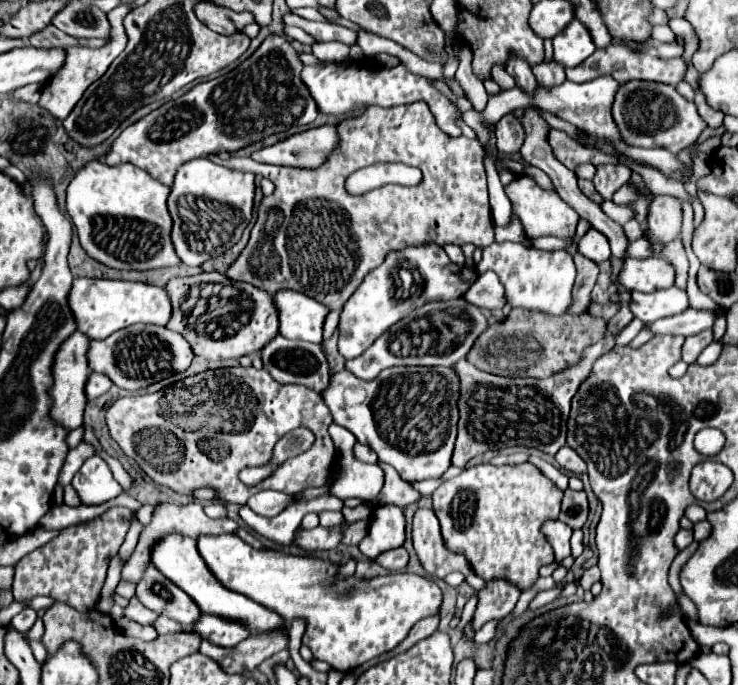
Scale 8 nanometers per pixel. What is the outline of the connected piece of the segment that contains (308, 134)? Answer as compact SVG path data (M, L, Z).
M330 125L330 133L324 129L308 129L296 133L272 147L264 147L252 153L252 159L258 163L268 165L286 165L286 167L300 167L300 169L314 169L320 167L326 159L330 139L330 151L336 147L336 127Z

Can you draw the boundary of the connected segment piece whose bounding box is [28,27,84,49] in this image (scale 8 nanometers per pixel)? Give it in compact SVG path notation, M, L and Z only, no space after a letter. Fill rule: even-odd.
M48 27L44 31L38 31L34 35L30 35L30 45L34 47L72 47L72 45L84 45L84 39L74 39L74 37L68 37L66 33L54 29L54 27Z

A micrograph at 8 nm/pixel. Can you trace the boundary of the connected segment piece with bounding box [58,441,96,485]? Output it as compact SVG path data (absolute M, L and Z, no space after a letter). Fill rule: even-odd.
M82 441L76 449L70 449L70 453L68 453L68 457L66 457L66 463L64 463L64 467L62 467L62 471L60 471L60 483L62 485L68 485L70 481L72 481L72 477L74 477L74 473L82 467L82 463L88 459L88 457L92 457L92 455L96 455L96 447L94 445L90 445L90 443L86 443L86 441Z

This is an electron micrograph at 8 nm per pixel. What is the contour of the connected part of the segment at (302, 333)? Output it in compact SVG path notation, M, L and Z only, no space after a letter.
M278 291L274 301L280 311L282 337L322 343L322 325L328 315L328 309L322 307L322 303L296 291Z

